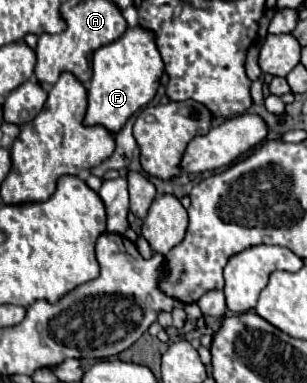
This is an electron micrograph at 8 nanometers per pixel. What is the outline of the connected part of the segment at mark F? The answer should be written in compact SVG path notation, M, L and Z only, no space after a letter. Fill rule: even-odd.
M141 27L127 29L117 41L103 45L93 55L93 77L87 85L89 105L83 125L85 127L101 125L111 135L117 135L129 121L129 117L135 115L135 111L147 107L153 101L161 75L163 75L163 59L155 47L153 33Z

